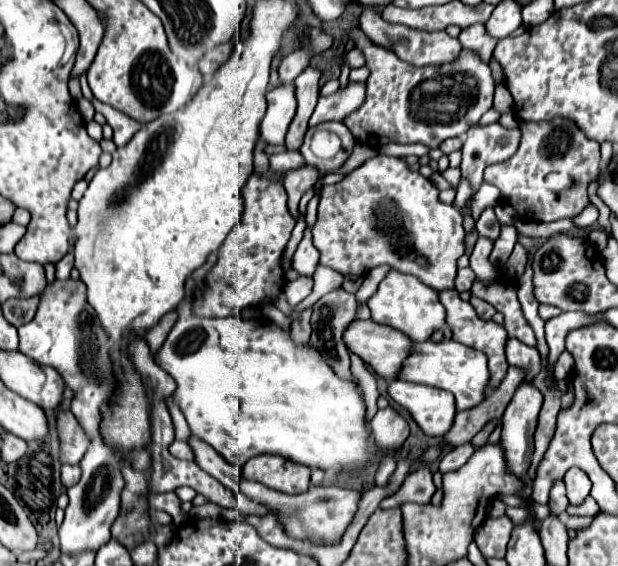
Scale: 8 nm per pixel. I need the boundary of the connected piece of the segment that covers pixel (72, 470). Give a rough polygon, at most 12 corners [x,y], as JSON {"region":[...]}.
{"region":[[78,465],[62,467],[62,485],[72,487],[80,479]]}

